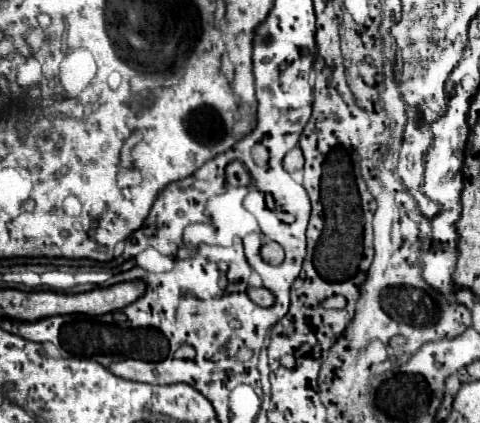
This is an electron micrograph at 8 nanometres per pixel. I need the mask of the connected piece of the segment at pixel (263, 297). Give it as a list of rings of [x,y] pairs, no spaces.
[[[251,288],[251,290],[247,290],[247,294],[249,294],[249,298],[251,298],[255,304],[259,304],[259,306],[263,306],[263,308],[269,308],[269,306],[275,304],[275,296],[273,296],[273,292],[267,290],[267,288]]]

